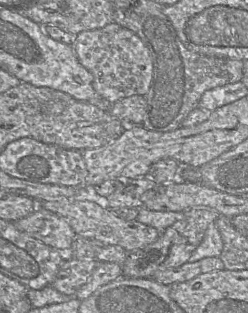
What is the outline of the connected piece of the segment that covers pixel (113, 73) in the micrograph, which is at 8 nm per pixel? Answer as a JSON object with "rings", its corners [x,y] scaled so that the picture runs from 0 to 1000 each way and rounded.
{"rings":[[[456,70],[399,93],[323,102],[286,147],[319,198],[371,233],[383,291],[444,329],[597,297],[617,252],[617,195],[581,134],[520,93]]]}

